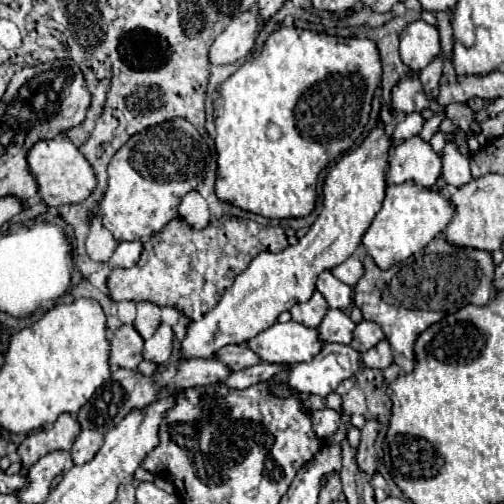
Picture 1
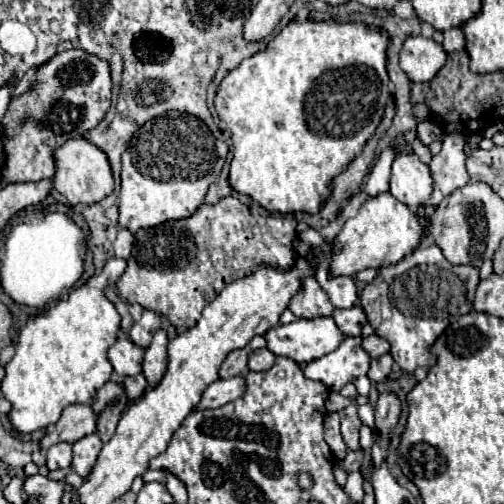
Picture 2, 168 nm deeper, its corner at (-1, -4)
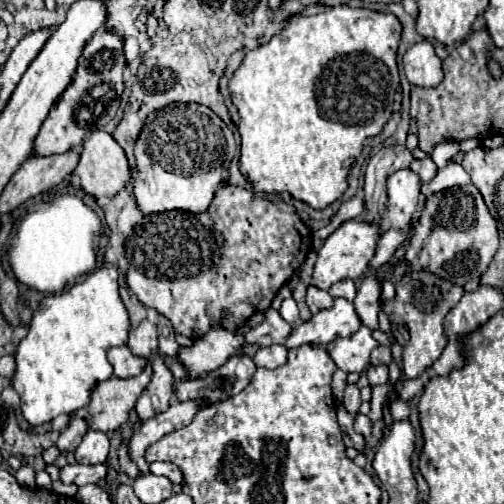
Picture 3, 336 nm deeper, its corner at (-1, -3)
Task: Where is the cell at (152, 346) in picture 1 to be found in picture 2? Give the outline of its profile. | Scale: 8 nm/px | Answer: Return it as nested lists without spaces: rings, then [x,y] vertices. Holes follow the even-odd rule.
[[[158,329],[154,333],[154,339],[152,339],[150,347],[146,349],[146,355],[144,355],[144,377],[146,377],[150,387],[156,387],[166,373],[166,367],[168,367],[166,349],[168,349],[166,331]]]

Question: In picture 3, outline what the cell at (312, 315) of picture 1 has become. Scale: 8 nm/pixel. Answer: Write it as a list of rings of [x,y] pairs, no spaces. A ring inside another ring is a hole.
[[[308,286],[306,304],[308,304],[310,312],[316,314],[316,312],[320,312],[320,310],[324,310],[324,308],[332,308],[334,298],[332,298],[328,292],[324,292],[324,290],[316,288],[316,286]]]

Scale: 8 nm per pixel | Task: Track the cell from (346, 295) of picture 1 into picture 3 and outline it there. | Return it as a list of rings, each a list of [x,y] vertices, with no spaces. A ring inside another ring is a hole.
[[[340,280],[340,282],[336,282],[336,284],[328,290],[328,294],[330,294],[332,298],[344,298],[344,300],[352,302],[354,296],[356,296],[356,286],[354,286],[352,280]]]

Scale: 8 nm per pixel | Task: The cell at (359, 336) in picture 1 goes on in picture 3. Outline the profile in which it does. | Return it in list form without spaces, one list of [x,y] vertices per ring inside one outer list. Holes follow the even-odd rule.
[[[378,346],[372,350],[372,358],[370,358],[370,364],[390,364],[392,362],[392,354],[390,354],[390,348],[388,346]]]

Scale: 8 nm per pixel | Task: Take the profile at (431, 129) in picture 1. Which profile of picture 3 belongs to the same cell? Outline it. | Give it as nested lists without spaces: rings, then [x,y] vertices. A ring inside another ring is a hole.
[[[424,158],[424,160],[414,160],[412,166],[410,166],[420,178],[422,182],[424,180],[430,180],[434,174],[436,174],[436,164],[432,162],[432,158]]]

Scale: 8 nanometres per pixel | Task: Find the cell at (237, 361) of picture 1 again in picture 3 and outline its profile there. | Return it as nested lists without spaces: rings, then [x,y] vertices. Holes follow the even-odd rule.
[[[268,346],[268,348],[260,348],[252,360],[256,366],[262,368],[278,368],[286,362],[286,356],[288,350],[284,346]]]

